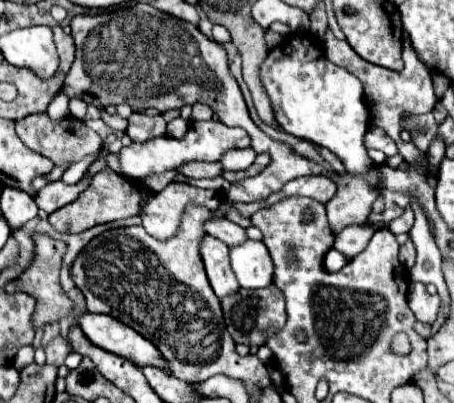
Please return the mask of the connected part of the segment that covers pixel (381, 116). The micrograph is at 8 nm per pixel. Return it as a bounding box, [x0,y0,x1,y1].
[324,29,438,169]

